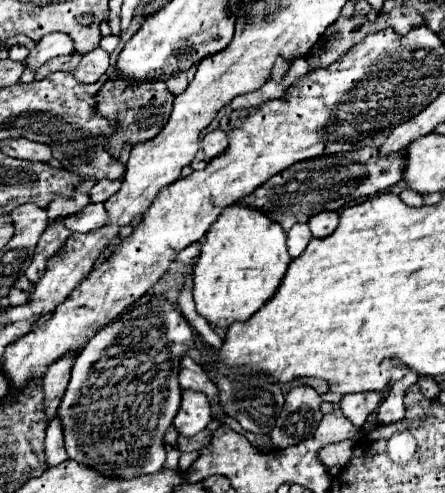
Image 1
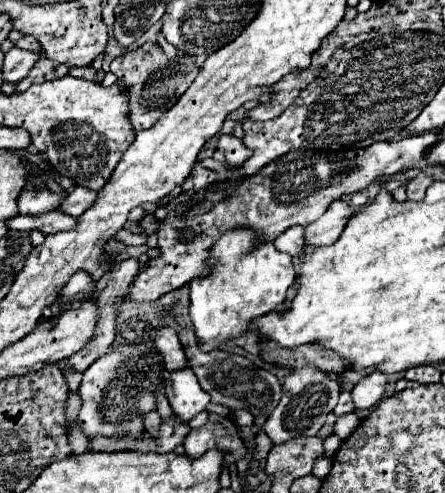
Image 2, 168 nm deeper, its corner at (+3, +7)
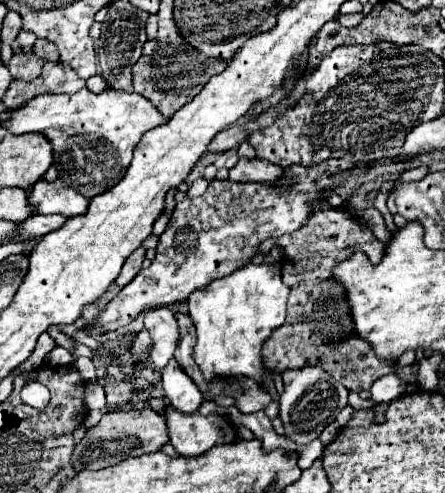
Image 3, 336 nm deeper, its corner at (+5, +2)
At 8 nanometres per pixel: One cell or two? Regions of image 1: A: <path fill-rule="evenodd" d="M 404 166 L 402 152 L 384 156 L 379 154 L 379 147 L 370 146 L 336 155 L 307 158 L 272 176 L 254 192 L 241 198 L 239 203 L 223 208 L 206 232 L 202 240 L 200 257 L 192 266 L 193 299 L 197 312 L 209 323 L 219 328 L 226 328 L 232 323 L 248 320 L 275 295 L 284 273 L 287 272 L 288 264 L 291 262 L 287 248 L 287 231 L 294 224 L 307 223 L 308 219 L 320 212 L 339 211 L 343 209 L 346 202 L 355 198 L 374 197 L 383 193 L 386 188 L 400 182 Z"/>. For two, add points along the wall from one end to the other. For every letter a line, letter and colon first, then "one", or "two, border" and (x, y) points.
A: two, border (239, 203), (263, 211), (286, 231)

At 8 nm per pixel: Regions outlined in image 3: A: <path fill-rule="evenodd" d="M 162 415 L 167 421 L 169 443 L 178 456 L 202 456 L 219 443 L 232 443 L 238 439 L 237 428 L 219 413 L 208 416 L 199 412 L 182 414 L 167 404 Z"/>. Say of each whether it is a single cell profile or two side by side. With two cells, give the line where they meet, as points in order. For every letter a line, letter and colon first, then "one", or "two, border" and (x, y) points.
A: one

